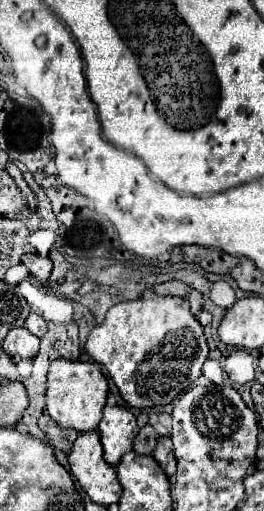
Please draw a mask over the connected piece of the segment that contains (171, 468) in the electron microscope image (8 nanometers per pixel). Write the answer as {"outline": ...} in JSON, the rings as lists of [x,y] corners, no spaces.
{"outline":[[[159,437],[157,449],[153,451],[153,457],[159,461],[163,471],[171,477],[175,475],[175,457],[173,457],[173,443],[169,437]]]}

